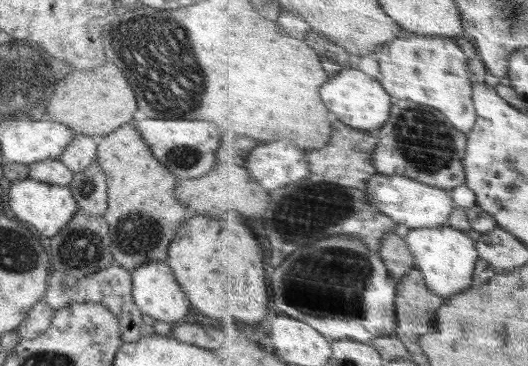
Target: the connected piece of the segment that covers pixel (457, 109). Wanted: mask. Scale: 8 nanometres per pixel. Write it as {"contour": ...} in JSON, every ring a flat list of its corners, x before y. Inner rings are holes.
{"contour":[[407,33,398,41,390,41,375,52,358,57,359,68,377,77,395,100,414,100,438,108,466,134,476,127,479,115,473,96,475,83,468,75,469,58,454,39]]}

